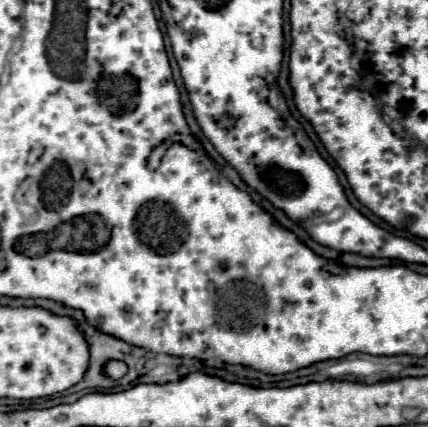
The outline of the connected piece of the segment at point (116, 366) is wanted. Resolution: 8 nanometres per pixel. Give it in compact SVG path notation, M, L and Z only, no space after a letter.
M112 359L112 361L108 361L106 365L104 365L104 375L106 377L110 377L110 379L122 379L124 375L126 375L126 371L128 371L128 365L124 363L124 361L116 361L116 359Z

